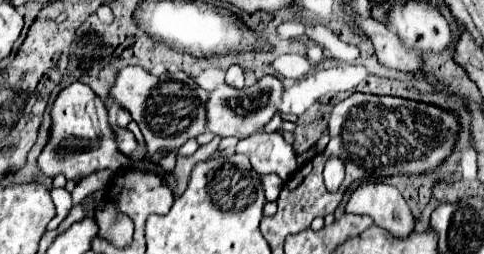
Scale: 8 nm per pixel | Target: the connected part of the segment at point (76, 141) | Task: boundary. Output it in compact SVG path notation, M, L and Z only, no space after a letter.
M75 83L63 89L57 101L53 103L51 117L53 117L51 139L39 155L39 169L49 177L63 173L67 179L77 179L77 177L87 177L101 169L119 171L119 169L127 169L127 165L135 165L135 169L153 167L149 161L133 163L129 157L117 151L115 137L107 123L107 107L99 97L95 97L95 93L91 93L91 89L87 89L87 85Z

